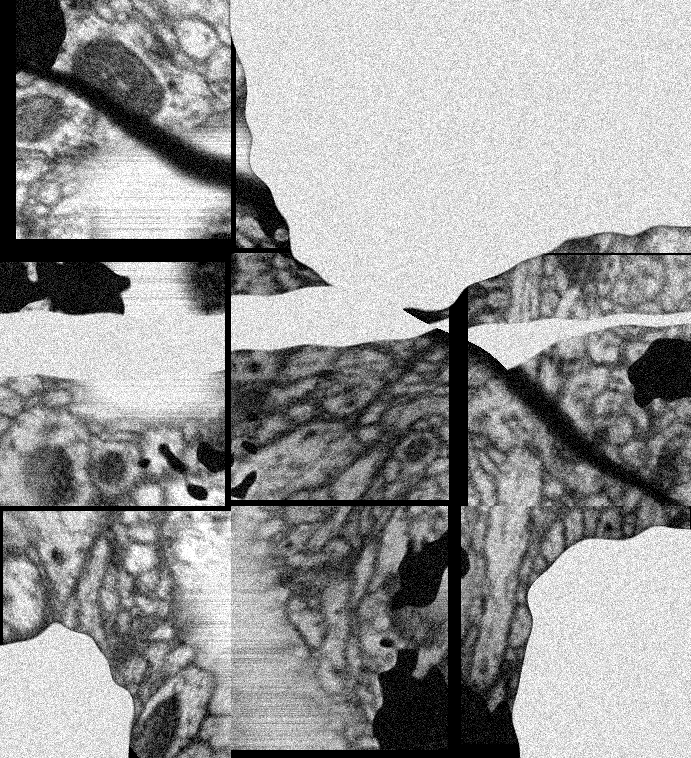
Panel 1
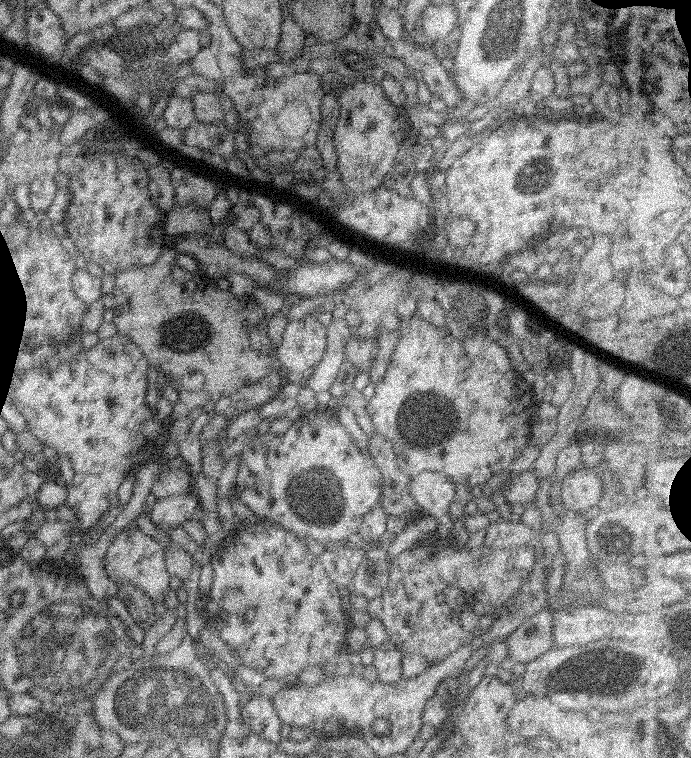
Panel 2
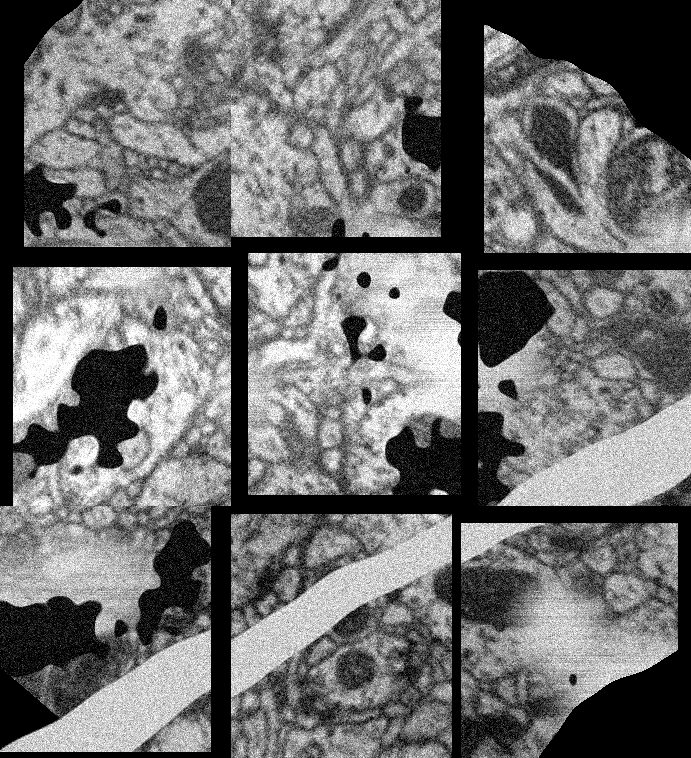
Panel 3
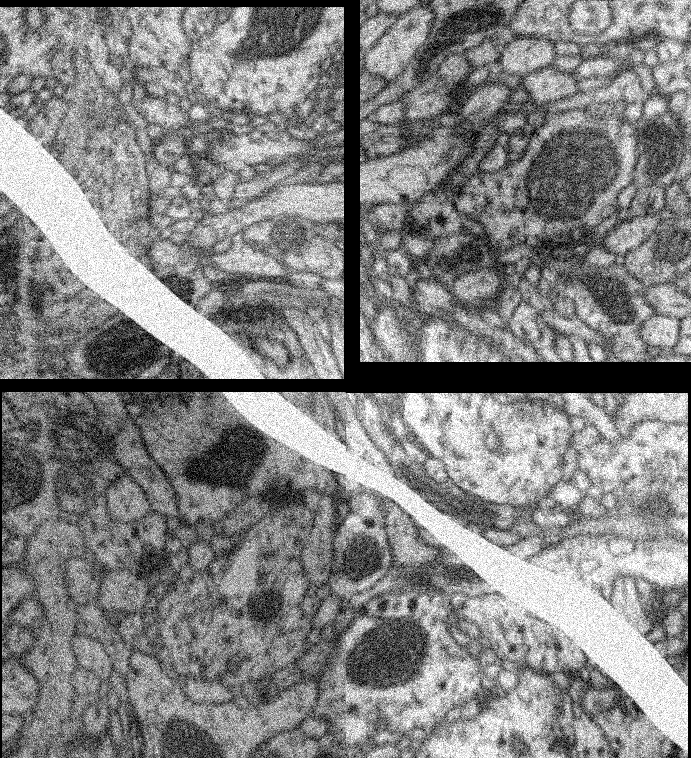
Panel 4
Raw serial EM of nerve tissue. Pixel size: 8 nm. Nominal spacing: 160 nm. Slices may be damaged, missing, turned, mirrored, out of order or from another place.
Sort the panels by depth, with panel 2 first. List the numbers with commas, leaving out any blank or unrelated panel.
2, 3, 1, 4

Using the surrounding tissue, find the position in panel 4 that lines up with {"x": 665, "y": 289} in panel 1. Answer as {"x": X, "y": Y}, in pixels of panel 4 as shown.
{"x": 115, "y": 131}

